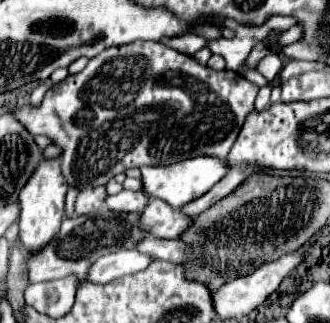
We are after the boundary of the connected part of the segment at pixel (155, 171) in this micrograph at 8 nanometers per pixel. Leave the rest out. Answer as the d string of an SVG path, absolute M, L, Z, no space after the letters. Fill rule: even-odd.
M197 156L197 158L187 158L177 164L169 164L169 166L141 168L143 190L151 198L161 198L161 200L173 204L175 208L183 208L191 200L197 200L203 194L207 194L221 178L225 178L225 174L229 170L231 170L231 166L227 164L227 160L219 160L215 156Z

